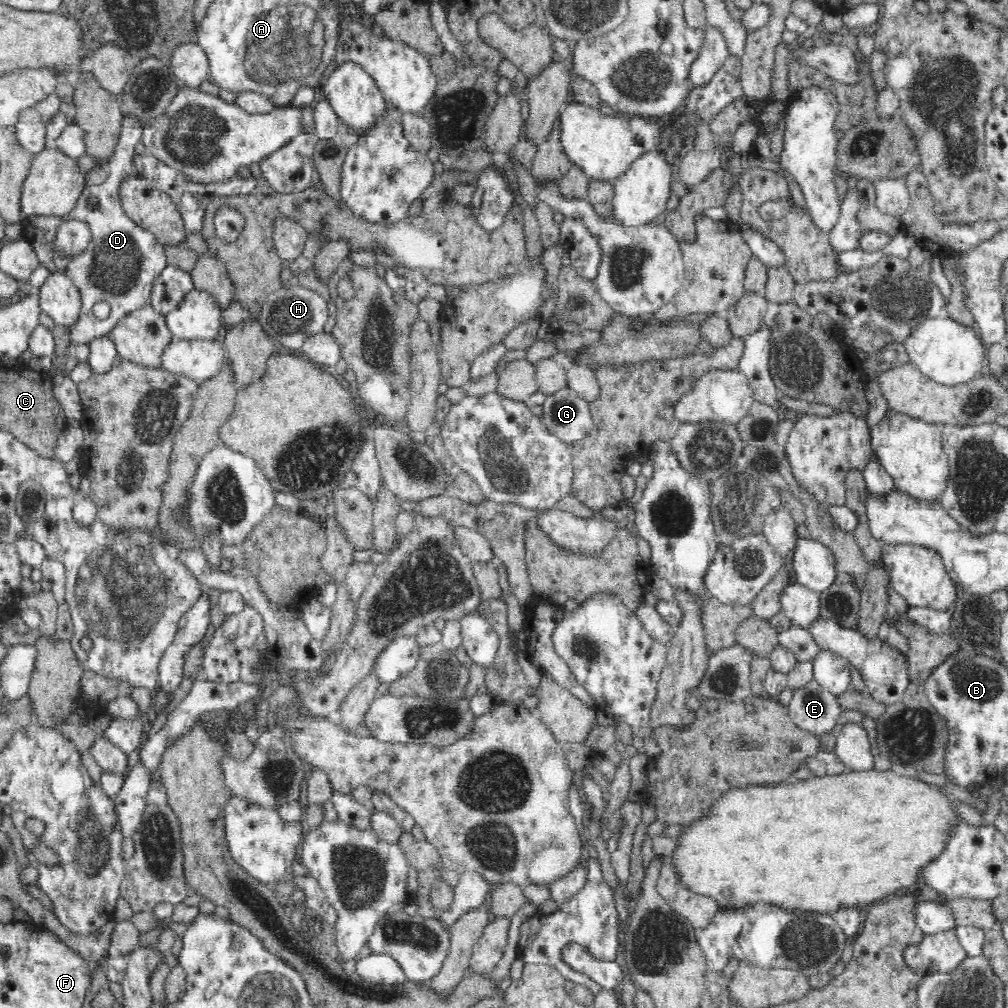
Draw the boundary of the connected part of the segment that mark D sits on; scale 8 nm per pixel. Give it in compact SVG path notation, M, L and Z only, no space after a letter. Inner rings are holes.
M132 115L124 117L118 144L114 149L114 154L108 160L108 166L110 168L108 168L108 178L106 178L104 184L98 184L98 186L90 185L88 188L85 186L74 208L68 214L62 214L61 217L34 216L34 218L25 219L23 238L35 250L39 264L48 267L49 272L53 270L64 271L78 287L81 294L81 309L79 310L78 320L70 327L72 347L69 354L74 353L74 346L77 344L86 343L88 345L93 338L110 335L110 332L118 325L118 322L121 322L122 318L130 311L142 308L143 306L151 306L151 290L154 288L154 282L156 282L156 278L158 278L160 272L166 266L169 266L166 261L166 253L164 253L164 245L157 240L154 234L138 226L125 213L119 197L119 189L122 182L136 175L133 169L134 146L138 144L141 137L142 127L138 123L137 118ZM92 196L98 202L96 209L88 208L88 204L86 203ZM64 222L84 222L90 229L90 242L85 246L83 251L75 255L60 253L56 249L56 245L54 245L54 238L58 234L58 226L62 226Z

